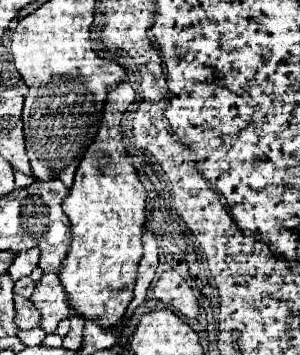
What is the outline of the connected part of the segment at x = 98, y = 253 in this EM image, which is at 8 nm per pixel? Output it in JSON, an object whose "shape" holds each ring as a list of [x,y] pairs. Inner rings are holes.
{"shape":[[[129,80],[119,82],[117,86],[111,86],[107,90],[107,100],[103,106],[103,118],[101,126],[97,130],[97,136],[93,138],[91,146],[87,148],[77,172],[75,180],[71,186],[69,196],[63,200],[63,212],[67,214],[71,222],[71,232],[73,232],[73,242],[69,248],[69,256],[65,258],[59,280],[63,288],[69,294],[71,308],[81,314],[83,318],[97,318],[103,326],[115,326],[121,324],[121,318],[133,298],[133,286],[135,286],[135,274],[133,270],[137,268],[142,255],[142,234],[143,224],[145,224],[145,188],[137,178],[137,172],[129,160],[129,154],[123,146],[123,134],[121,134],[121,118],[123,112],[129,108],[129,104],[135,100],[133,88]]]}

